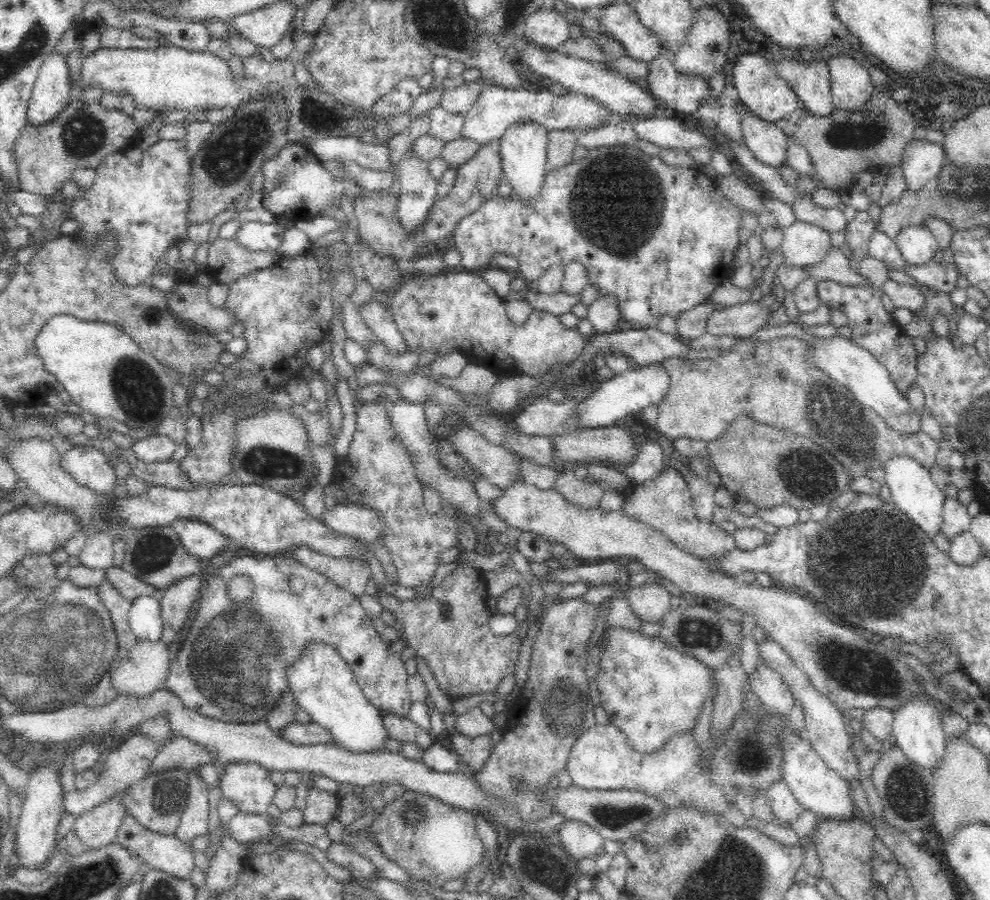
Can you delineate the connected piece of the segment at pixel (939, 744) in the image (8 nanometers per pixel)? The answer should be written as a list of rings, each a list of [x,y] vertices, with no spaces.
[[[916,699],[911,704],[895,710],[892,735],[895,737],[897,747],[901,749],[908,761],[932,774],[943,765],[943,760],[946,758],[949,742],[942,730],[939,716],[949,707],[950,705],[946,705],[944,710],[940,710],[936,709],[934,705],[928,704],[928,701]]]

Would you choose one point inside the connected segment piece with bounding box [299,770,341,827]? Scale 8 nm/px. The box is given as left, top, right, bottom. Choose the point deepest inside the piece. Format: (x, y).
(321, 806)

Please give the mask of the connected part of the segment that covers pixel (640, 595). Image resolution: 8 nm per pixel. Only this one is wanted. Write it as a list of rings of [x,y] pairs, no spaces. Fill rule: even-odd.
[[[646,584],[642,587],[630,588],[626,601],[632,613],[642,621],[658,622],[671,608],[671,594],[662,585]]]

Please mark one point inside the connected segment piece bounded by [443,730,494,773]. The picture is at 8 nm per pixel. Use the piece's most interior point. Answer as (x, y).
(473, 750)

